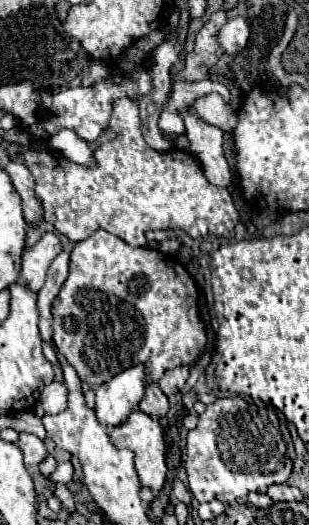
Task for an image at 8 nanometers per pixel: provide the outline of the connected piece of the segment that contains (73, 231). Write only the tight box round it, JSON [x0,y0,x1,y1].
[18,99,238,247]

